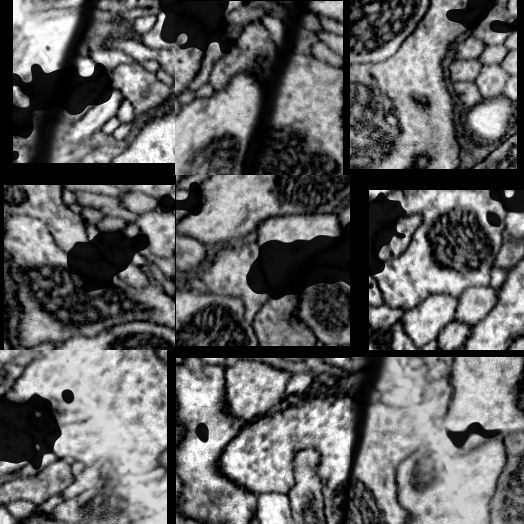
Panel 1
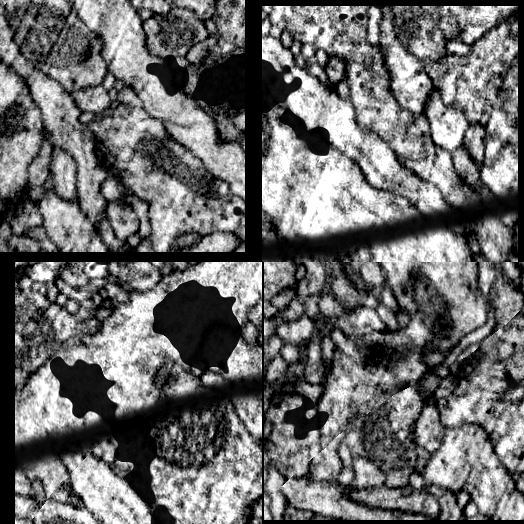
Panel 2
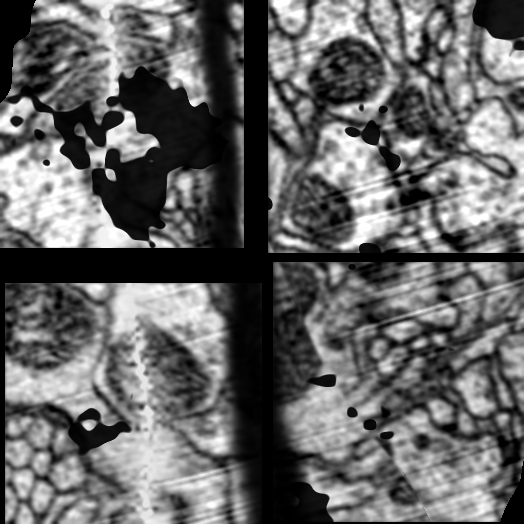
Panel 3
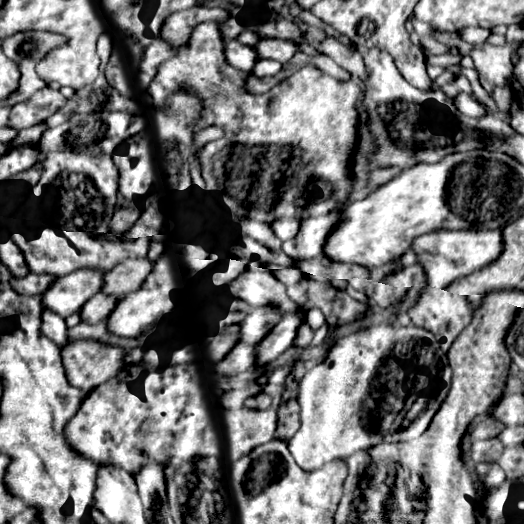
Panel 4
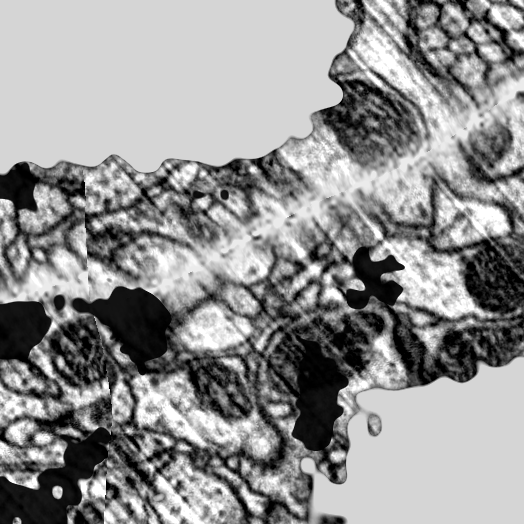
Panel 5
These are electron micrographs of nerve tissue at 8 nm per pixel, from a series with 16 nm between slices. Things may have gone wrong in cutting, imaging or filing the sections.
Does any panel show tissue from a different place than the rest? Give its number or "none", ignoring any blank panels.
2

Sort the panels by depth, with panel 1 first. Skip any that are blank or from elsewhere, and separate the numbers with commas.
1, 5, 4, 3

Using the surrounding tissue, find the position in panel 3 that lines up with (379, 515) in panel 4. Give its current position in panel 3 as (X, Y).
(33, 311)

